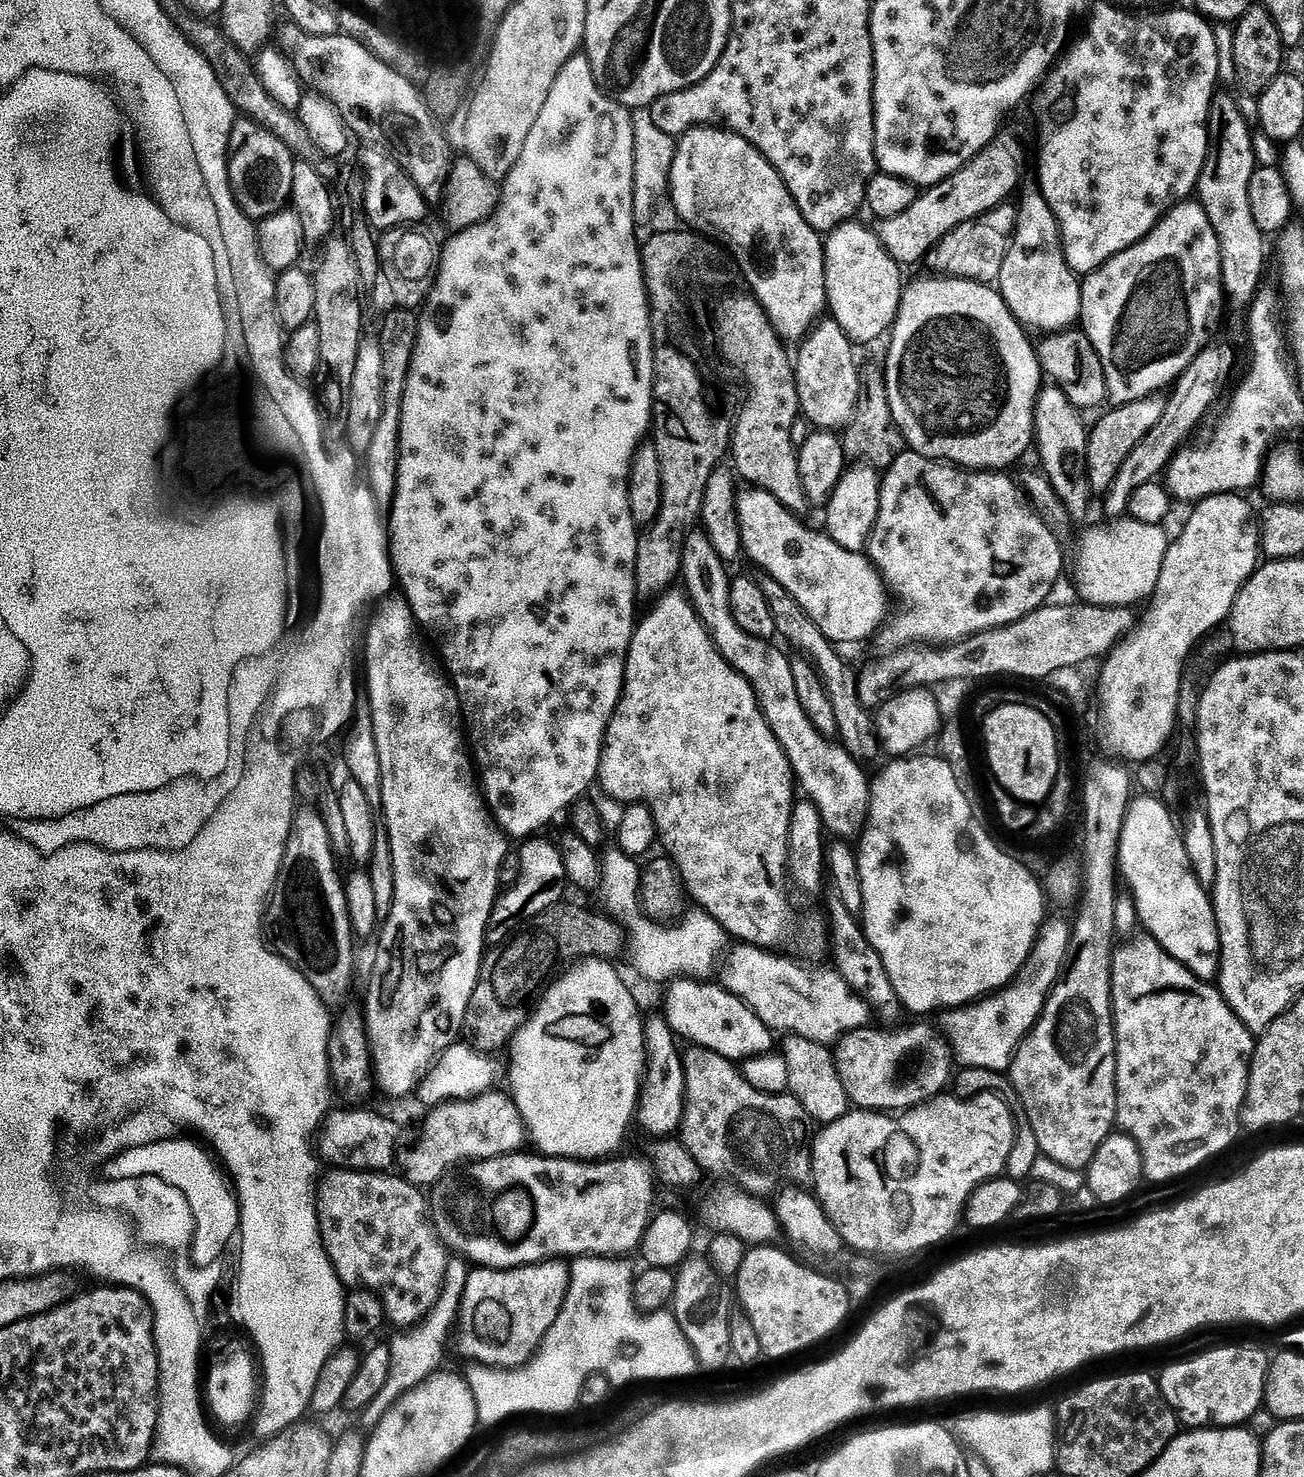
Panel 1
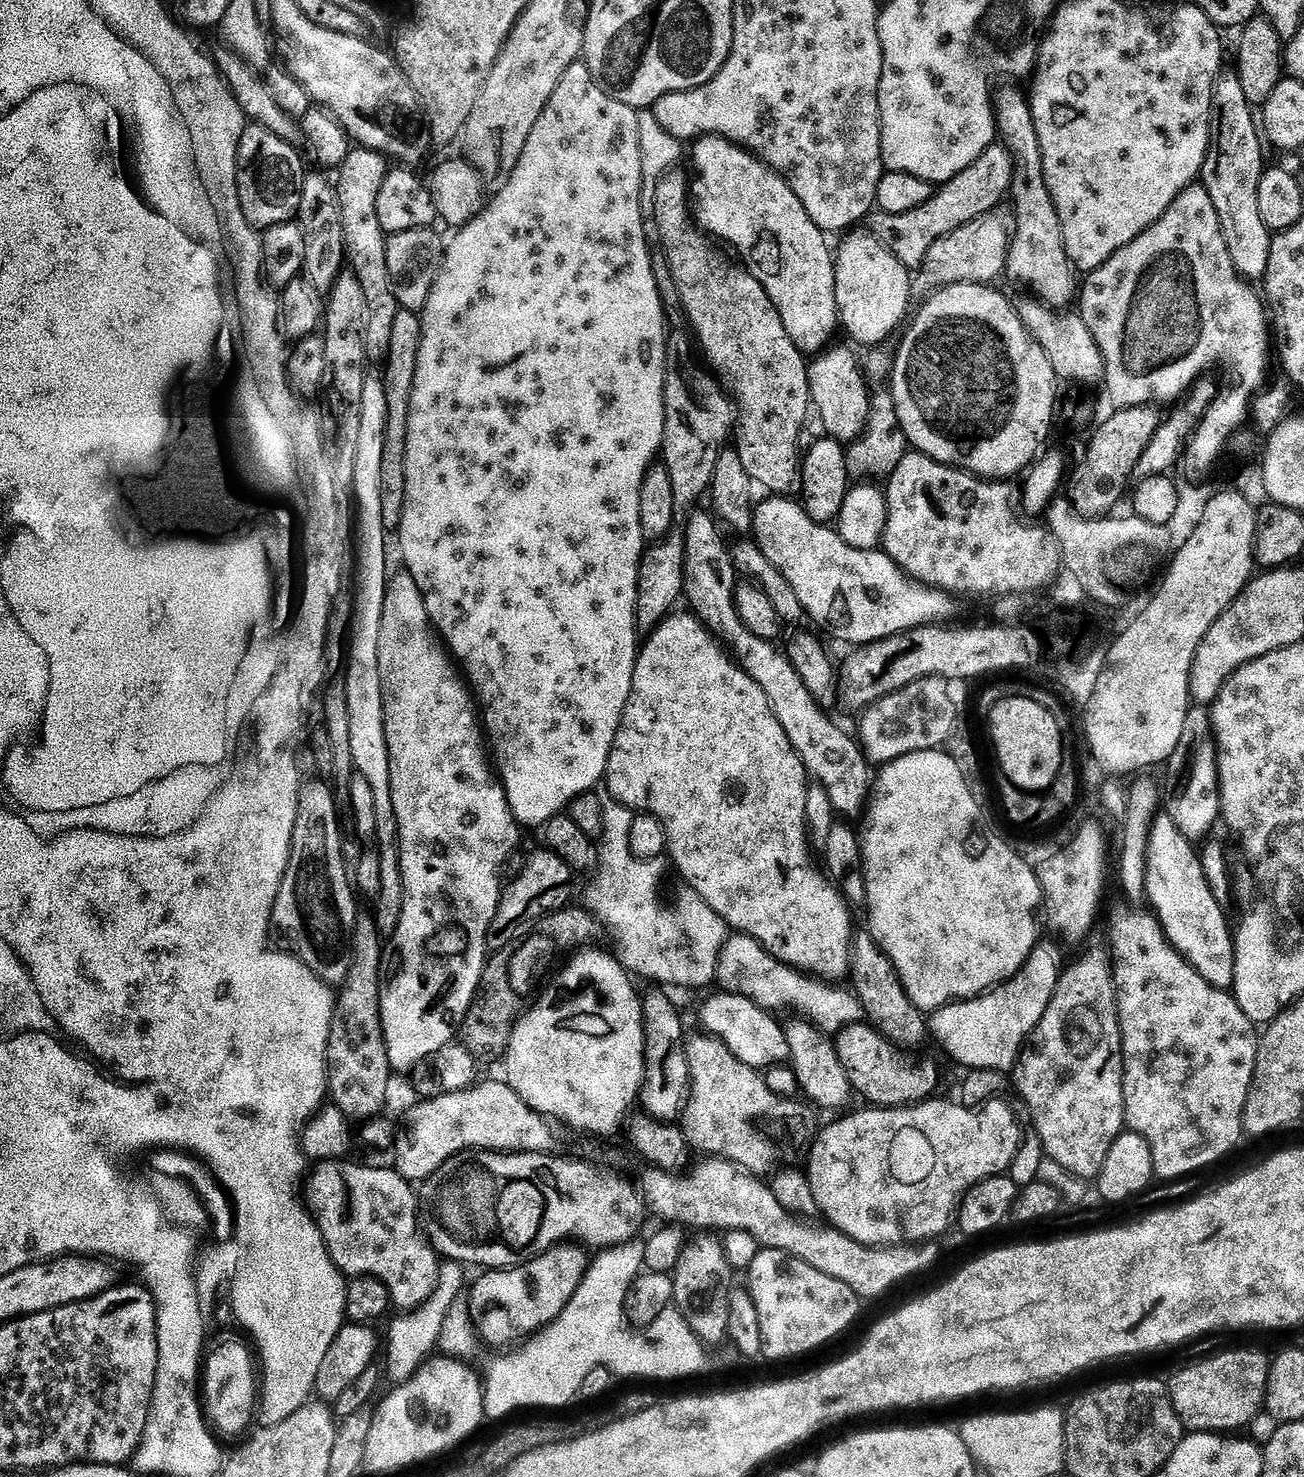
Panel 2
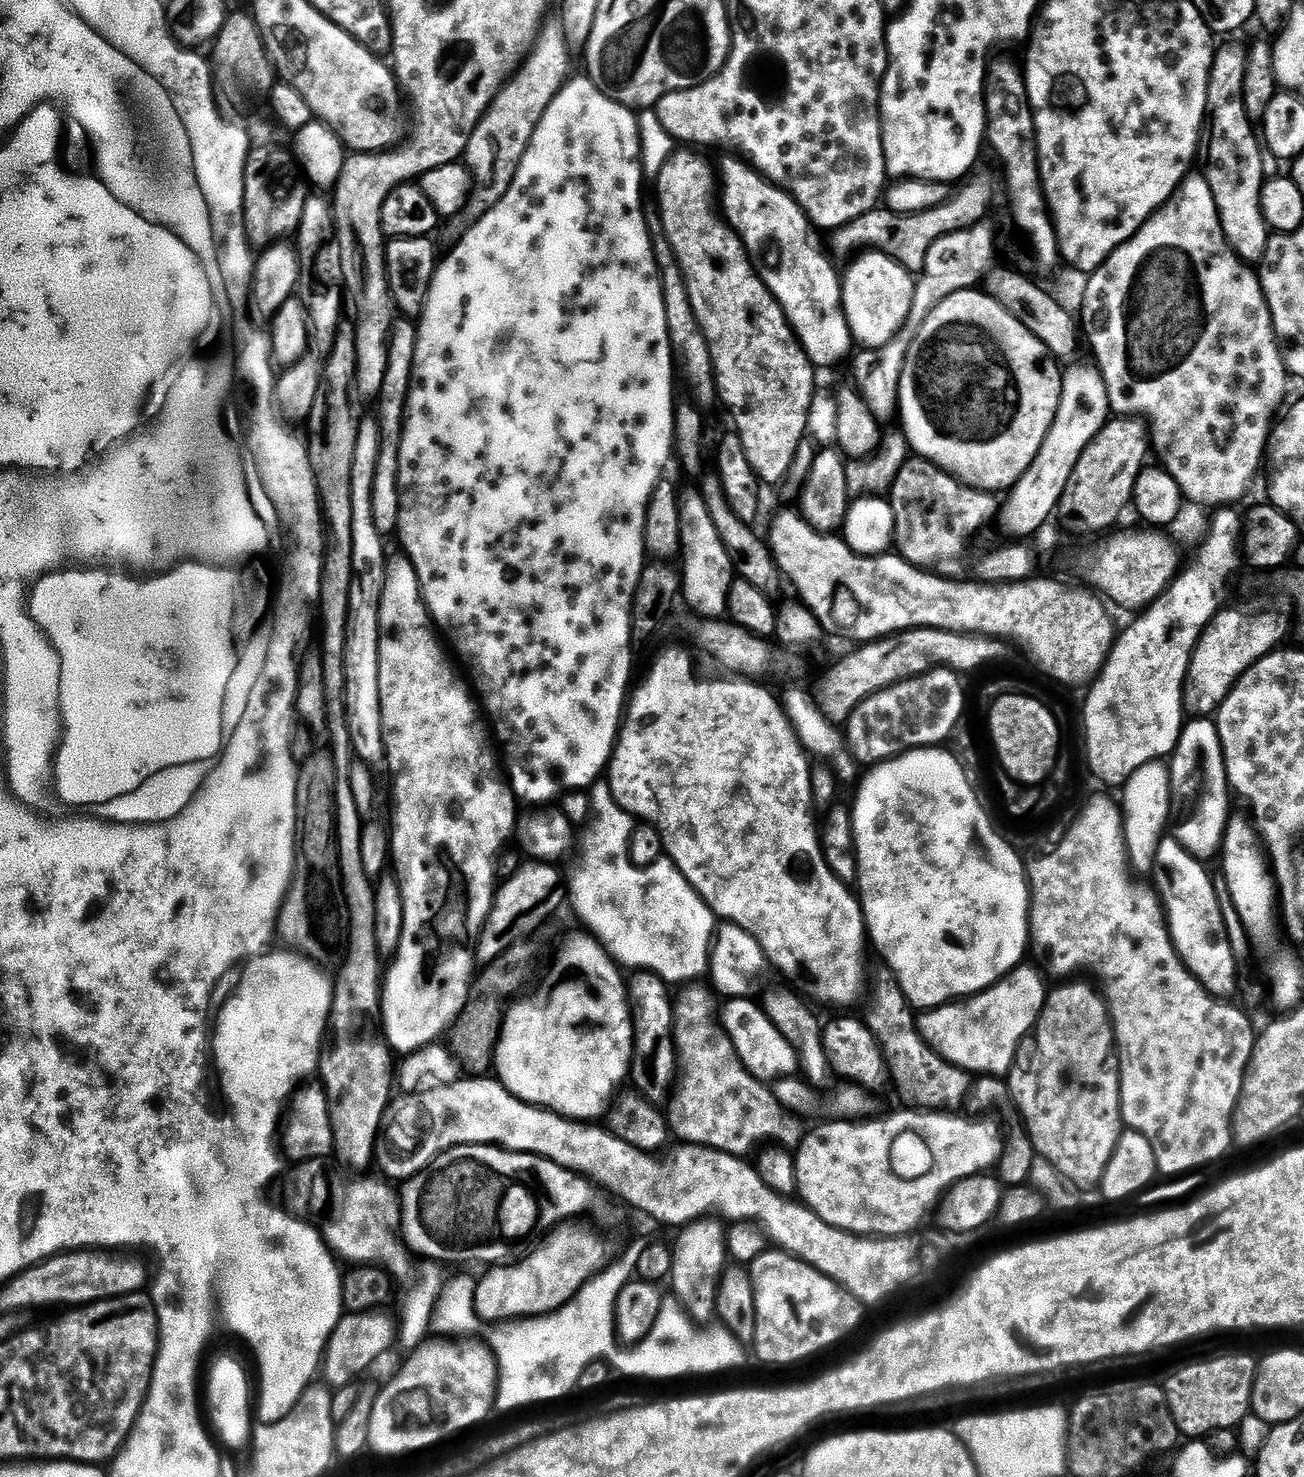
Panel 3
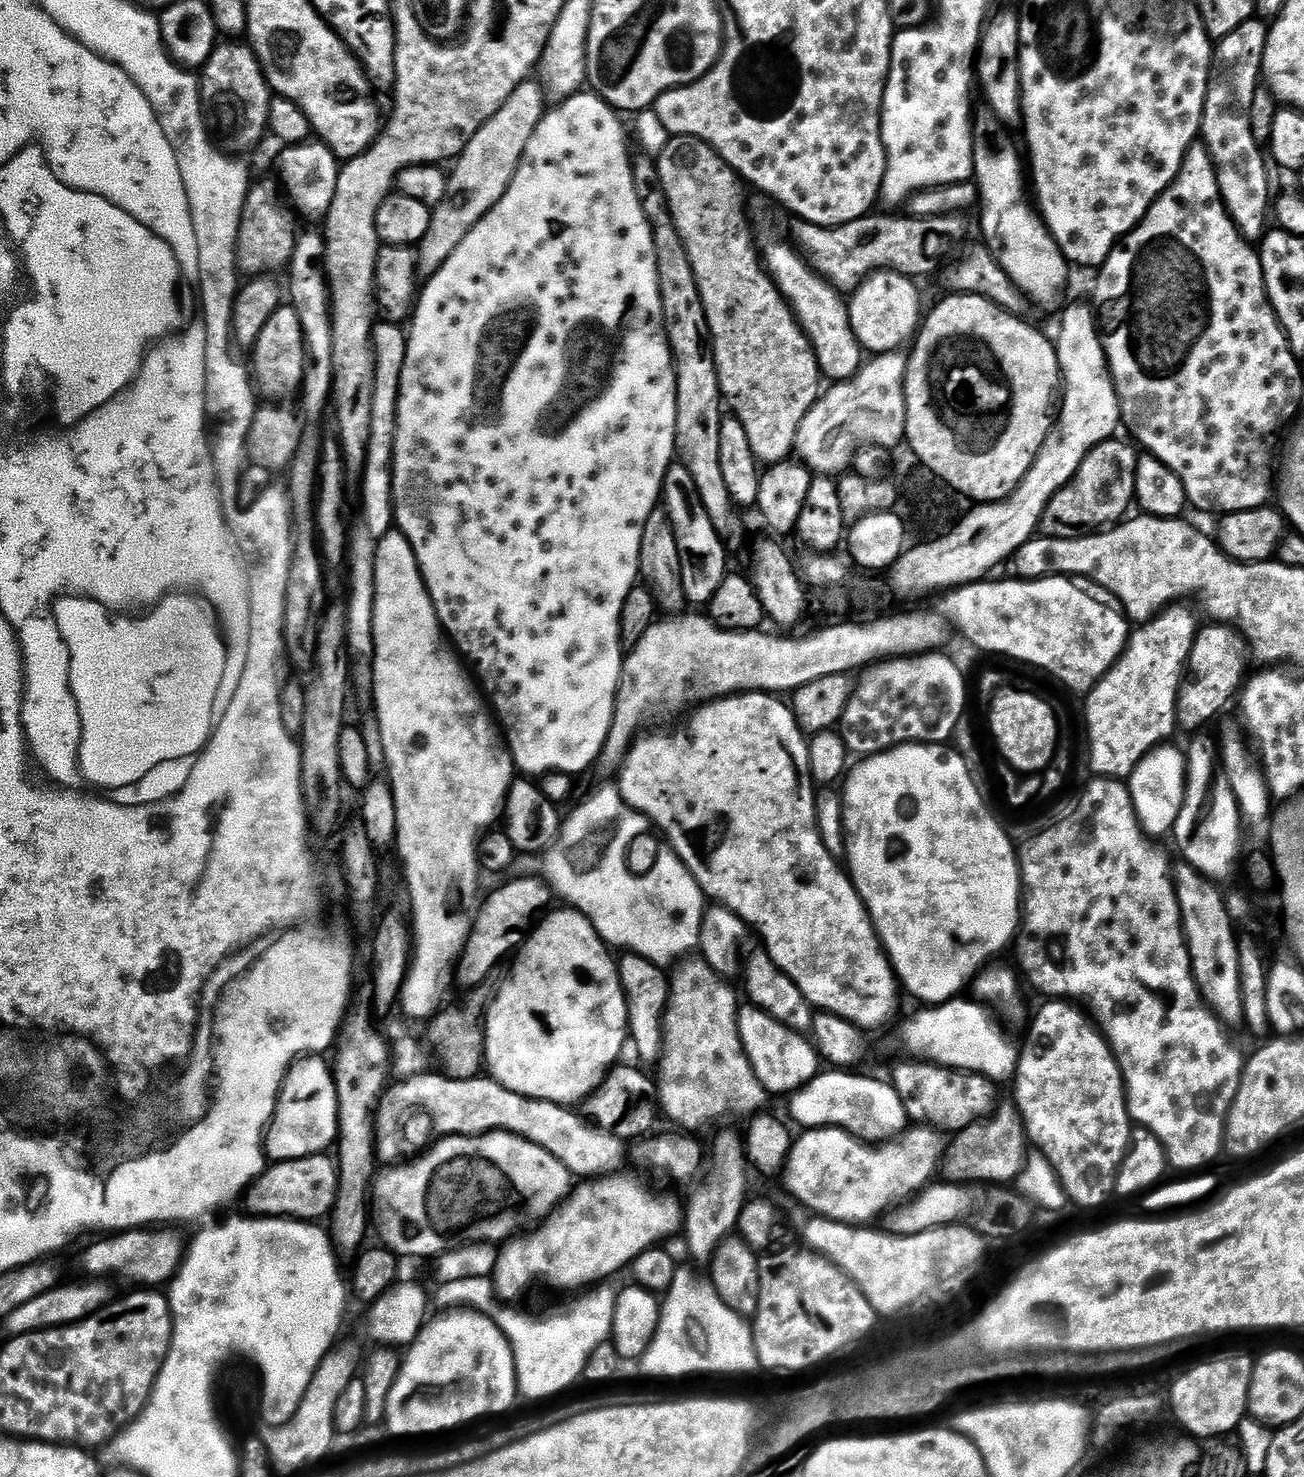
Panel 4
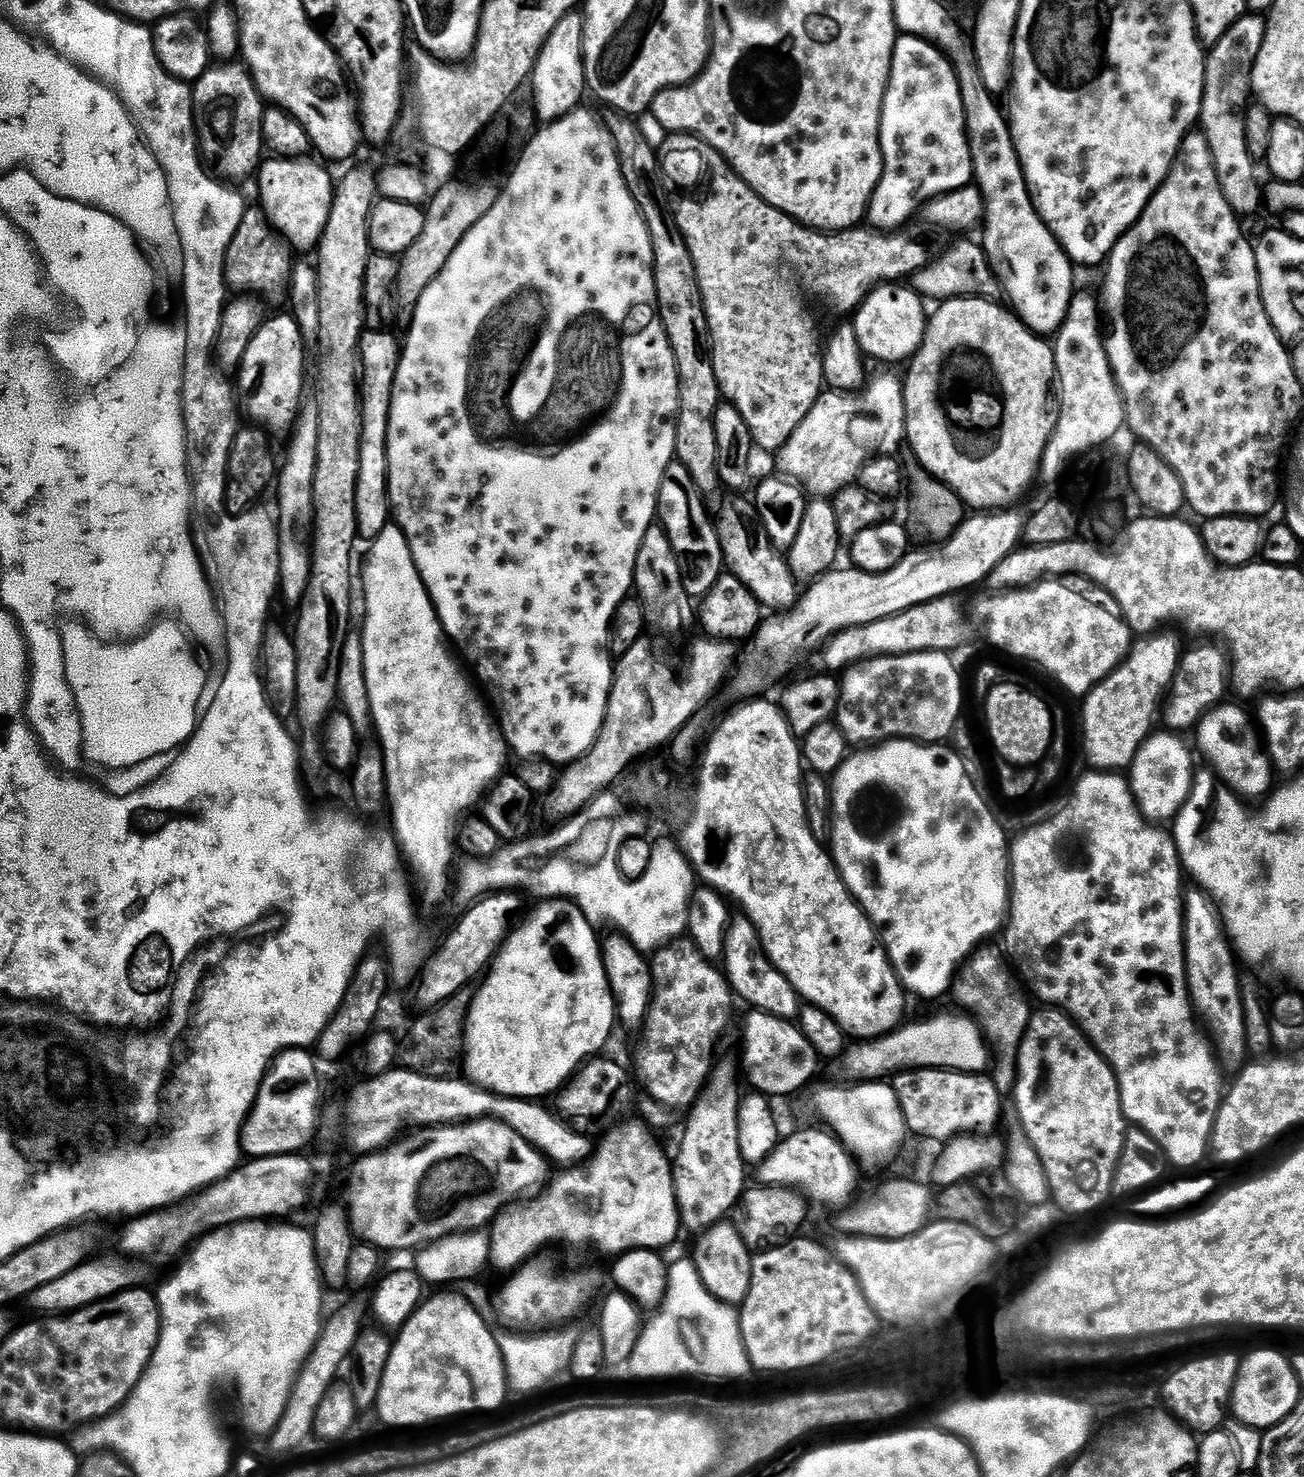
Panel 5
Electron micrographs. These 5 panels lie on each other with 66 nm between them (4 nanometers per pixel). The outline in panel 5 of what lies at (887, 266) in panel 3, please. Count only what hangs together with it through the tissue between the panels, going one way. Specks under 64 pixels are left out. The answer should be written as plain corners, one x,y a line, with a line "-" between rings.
900,282
881,284
872,289
854,313
856,337
865,357
876,360
904,360
916,355
924,340
925,301
919,292

